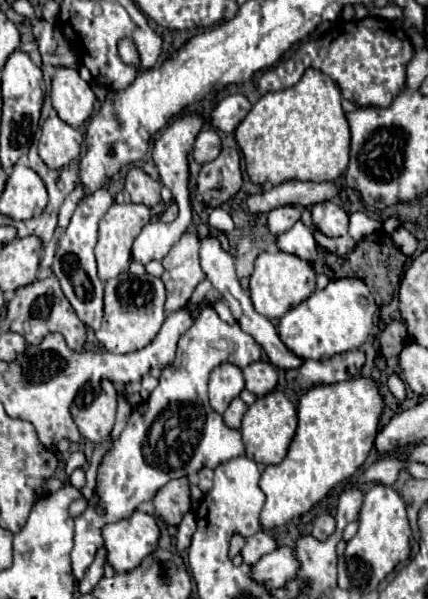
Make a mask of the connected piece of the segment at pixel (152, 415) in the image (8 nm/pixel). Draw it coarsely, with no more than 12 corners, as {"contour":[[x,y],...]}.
{"contour":[[204,308],[106,452],[74,518],[82,580],[100,528],[172,478],[244,454],[210,372],[262,348]]}

